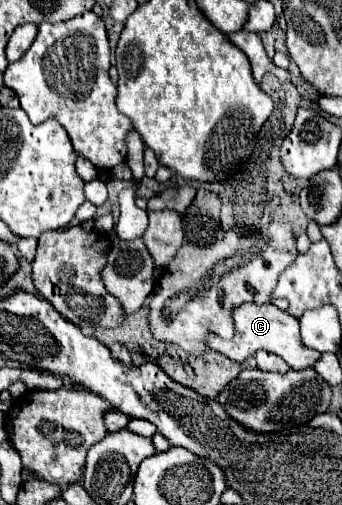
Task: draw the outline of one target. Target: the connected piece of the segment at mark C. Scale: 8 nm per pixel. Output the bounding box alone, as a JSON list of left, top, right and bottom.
[206,302,321,370]

